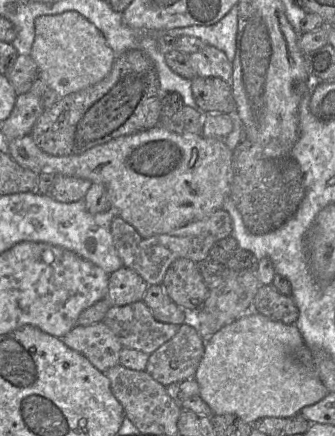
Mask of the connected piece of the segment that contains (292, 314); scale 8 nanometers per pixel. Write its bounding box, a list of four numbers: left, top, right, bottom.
[252,284,299,324]

